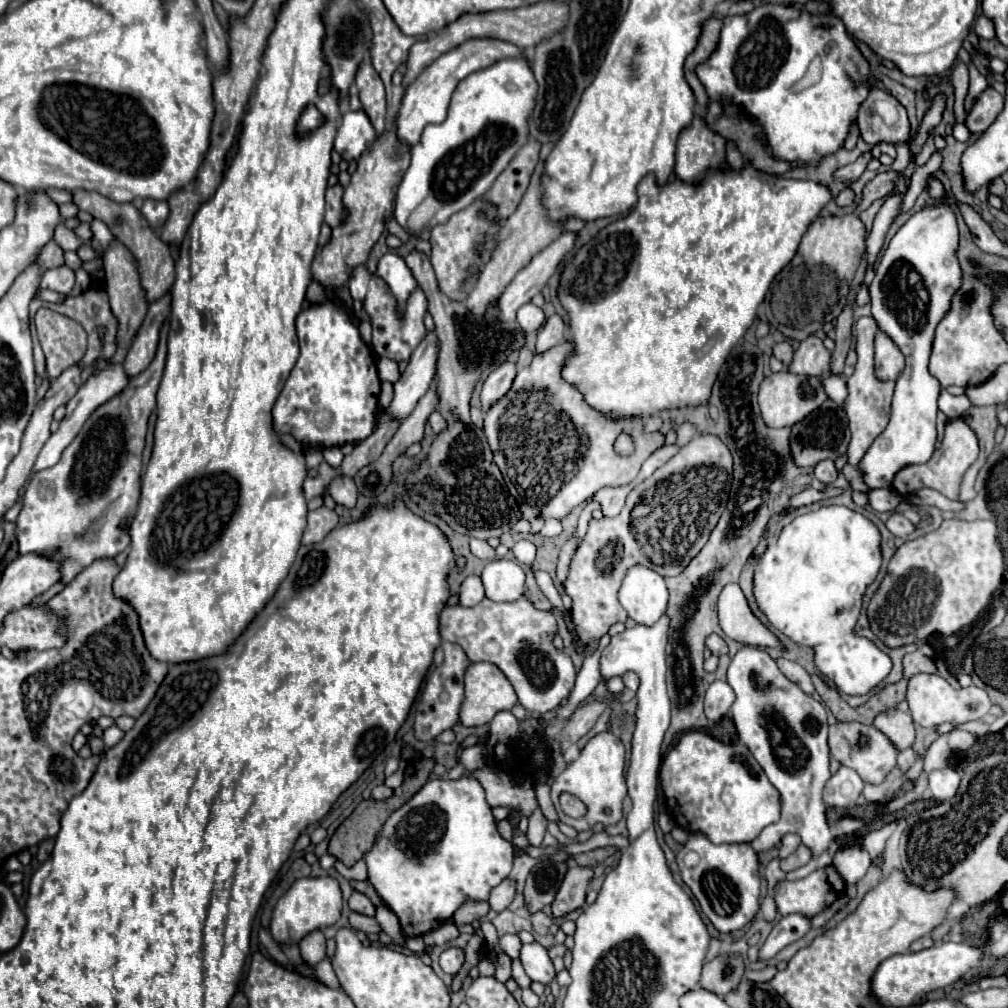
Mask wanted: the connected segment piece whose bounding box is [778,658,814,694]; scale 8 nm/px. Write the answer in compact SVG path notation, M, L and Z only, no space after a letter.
M780 658L780 660L778 660L778 668L780 668L780 672L782 672L790 682L798 684L798 688L802 688L802 692L814 694L812 680L810 680L808 672L806 672L800 664L796 664L796 662L792 662L792 660L786 660L786 658Z

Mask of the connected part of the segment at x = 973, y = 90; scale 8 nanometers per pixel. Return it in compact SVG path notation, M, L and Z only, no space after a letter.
M973 61L969 63L968 69L969 69L970 81L969 81L968 93L964 102L964 107L966 111L970 110L972 105L971 103L975 99L976 95L979 95L989 85L987 79L979 73Z

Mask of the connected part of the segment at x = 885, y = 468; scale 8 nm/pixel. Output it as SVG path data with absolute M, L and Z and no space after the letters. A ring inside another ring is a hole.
M940 202L914 214L890 240L884 256L876 264L876 276L870 284L872 318L878 328L898 344L906 366L896 380L890 424L868 448L860 462L864 480L870 488L892 484L894 474L908 464L924 464L934 454L936 414L940 384L930 374L930 348L942 316L950 312L954 292L962 286L962 270L956 258L958 226L954 208Z

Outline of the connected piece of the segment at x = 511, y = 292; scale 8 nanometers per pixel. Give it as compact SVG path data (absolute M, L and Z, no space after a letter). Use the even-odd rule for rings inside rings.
M572 232L560 234L548 248L544 248L540 254L536 254L532 258L532 262L516 274L516 278L506 286L506 290L498 298L498 320L500 322L516 320L518 308L522 304L530 302L532 296L540 294L540 290L546 286L548 278L558 270L566 252L572 250L574 238L576 238L576 234L572 234Z

